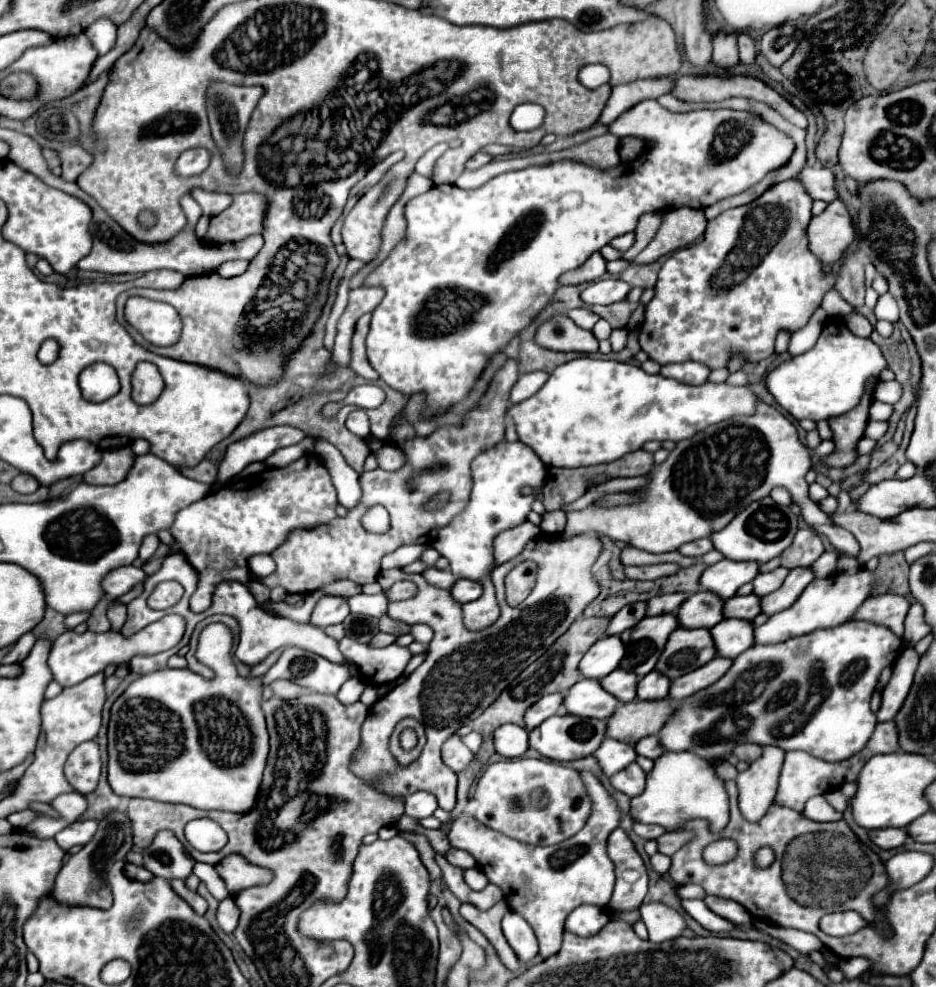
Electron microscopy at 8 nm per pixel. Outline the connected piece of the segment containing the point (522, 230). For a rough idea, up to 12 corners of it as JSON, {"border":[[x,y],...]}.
{"border":[[657,100],[635,160],[405,206],[367,360],[431,410],[639,216],[783,166],[755,114]]}

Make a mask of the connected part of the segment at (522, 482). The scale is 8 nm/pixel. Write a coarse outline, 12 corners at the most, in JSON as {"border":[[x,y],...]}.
{"border":[[523,442],[471,462],[473,492],[433,548],[455,578],[493,568],[493,538],[527,520],[547,468]]}

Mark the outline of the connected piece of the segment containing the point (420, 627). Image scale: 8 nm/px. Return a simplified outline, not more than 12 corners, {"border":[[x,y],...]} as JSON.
{"border":[[413,624],[411,636],[421,644],[433,640],[427,624]]}

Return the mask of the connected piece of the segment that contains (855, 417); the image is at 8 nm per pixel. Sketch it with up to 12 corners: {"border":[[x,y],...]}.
{"border":[[877,378],[847,414],[829,418],[835,452],[823,456],[827,468],[847,468],[857,460],[867,408]]}

